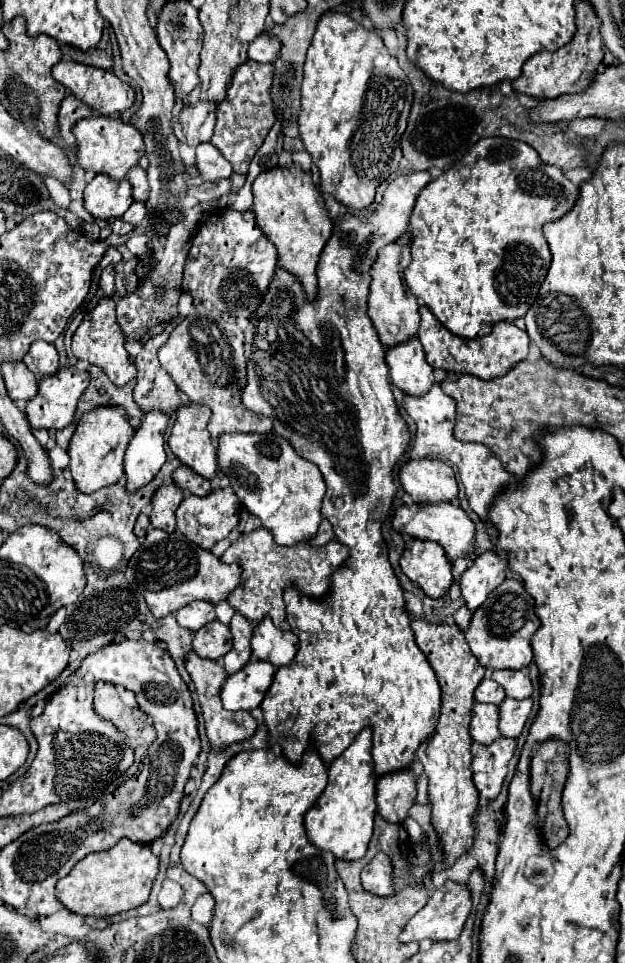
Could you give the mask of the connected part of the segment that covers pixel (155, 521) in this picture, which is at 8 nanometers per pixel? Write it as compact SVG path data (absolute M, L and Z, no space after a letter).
M175 483L161 485L153 495L153 513L149 515L151 525L167 533L175 531L175 511L183 501L183 497L185 493Z

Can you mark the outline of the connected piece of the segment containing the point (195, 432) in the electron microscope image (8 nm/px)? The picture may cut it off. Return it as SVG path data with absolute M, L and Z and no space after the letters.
M191 403L191 405L179 407L177 409L177 419L175 419L173 429L171 429L169 447L183 465L191 467L195 473L199 473L199 475L203 475L203 477L207 477L211 481L211 479L217 477L217 447L211 441L209 431L207 431L209 417L211 417L211 411L205 405Z

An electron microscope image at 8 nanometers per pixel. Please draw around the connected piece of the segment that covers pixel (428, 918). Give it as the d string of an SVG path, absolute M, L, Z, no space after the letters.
M447 881L441 889L437 889L433 893L433 897L429 897L427 905L415 913L411 917L411 921L403 927L399 941L401 943L409 943L409 941L451 941L457 939L463 931L463 923L467 921L471 909L471 897L469 897L469 889L465 885L457 885L453 881Z

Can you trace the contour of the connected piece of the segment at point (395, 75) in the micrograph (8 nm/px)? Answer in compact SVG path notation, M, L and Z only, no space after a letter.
M325 13L317 23L307 51L301 83L301 113L297 119L305 151L319 167L319 189L349 209L367 209L375 199L377 187L397 171L397 163L403 157L399 139L407 127L411 103L413 87L397 59L387 53L381 37L343 13Z

